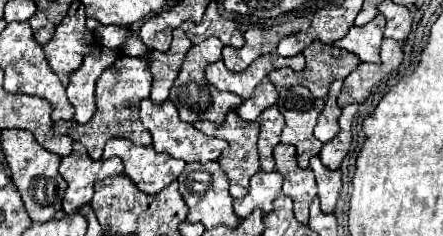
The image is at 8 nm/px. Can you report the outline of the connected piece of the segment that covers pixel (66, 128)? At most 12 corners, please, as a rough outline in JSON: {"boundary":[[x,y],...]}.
{"boundary":[[121,55],[97,81],[97,111],[53,129],[101,159],[113,137],[151,145],[139,119],[151,71]]}

